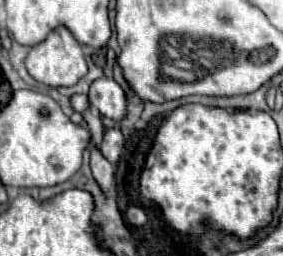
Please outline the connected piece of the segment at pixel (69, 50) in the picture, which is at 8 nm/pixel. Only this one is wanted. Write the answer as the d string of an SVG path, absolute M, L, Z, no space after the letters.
M63 25L53 29L41 43L29 49L27 55L27 71L33 79L39 83L45 83L49 87L69 87L75 85L81 77L87 75L87 63L81 49L81 43L71 35L71 31Z

